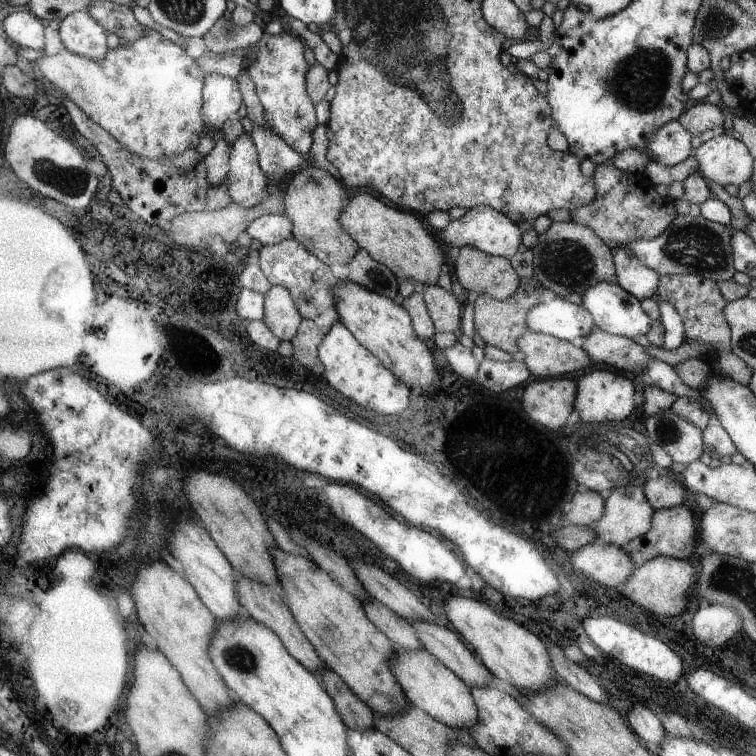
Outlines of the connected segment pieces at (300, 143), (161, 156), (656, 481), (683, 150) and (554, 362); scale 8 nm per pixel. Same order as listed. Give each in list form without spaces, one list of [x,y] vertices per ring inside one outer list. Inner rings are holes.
[[[262,23],[263,35],[258,50],[246,68],[255,86],[256,94],[263,106],[264,118],[269,128],[289,144],[296,152],[308,158],[312,144],[312,130],[316,128],[316,114],[305,80],[308,62],[304,58],[304,46],[298,36],[285,29],[280,34],[268,34],[266,23]]]
[[[148,29],[140,38],[127,41],[126,46],[118,45],[116,48],[110,49],[103,59],[94,59],[90,57],[79,55],[78,53],[71,53],[64,48],[59,51],[57,55],[44,55],[38,62],[39,70],[42,71],[43,77],[47,82],[73,103],[83,110],[95,123],[98,123],[106,132],[109,132],[117,141],[119,141],[126,150],[129,150],[135,155],[147,158],[150,160],[164,161],[165,159],[172,159],[174,155],[181,155],[184,151],[195,149],[200,142],[200,134],[204,132],[204,121],[202,114],[202,88],[204,88],[204,76],[202,76],[202,68],[196,64],[180,46],[172,44],[170,40],[166,39],[157,29]]]
[[[654,475],[642,487],[645,488],[645,495],[655,510],[680,506],[688,498],[683,484],[667,475]]]
[[[679,120],[663,124],[649,138],[647,152],[650,160],[662,166],[676,166],[693,153],[692,137]]]
[[[529,331],[518,342],[520,359],[538,378],[564,377],[595,364],[580,346],[546,333]]]

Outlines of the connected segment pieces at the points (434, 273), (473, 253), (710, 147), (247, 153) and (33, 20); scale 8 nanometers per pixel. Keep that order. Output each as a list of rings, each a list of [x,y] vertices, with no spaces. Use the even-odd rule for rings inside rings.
[[[349,191],[348,197],[351,199],[346,200],[343,207],[342,226],[360,248],[369,252],[375,261],[386,265],[400,282],[411,280],[419,287],[436,285],[444,264],[444,252],[434,234],[424,228],[416,213],[386,206],[382,200],[366,194],[366,191]]]
[[[468,245],[456,249],[454,260],[456,276],[468,292],[490,293],[503,301],[519,289],[520,278],[506,257],[490,255]]]
[[[727,129],[719,130],[715,137],[702,143],[695,154],[706,179],[722,186],[740,186],[751,179],[752,153],[740,138],[736,142]]]
[[[242,133],[229,154],[227,189],[234,202],[246,208],[261,203],[267,195],[266,174],[260,168],[257,148],[248,133]]]
[[[20,8],[3,18],[4,36],[18,48],[44,49],[44,29],[42,22],[34,13]]]

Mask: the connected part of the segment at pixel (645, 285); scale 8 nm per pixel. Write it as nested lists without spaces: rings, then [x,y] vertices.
[[[617,247],[613,253],[613,263],[616,265],[617,284],[626,292],[639,301],[655,296],[661,277],[655,270],[624,247]]]

